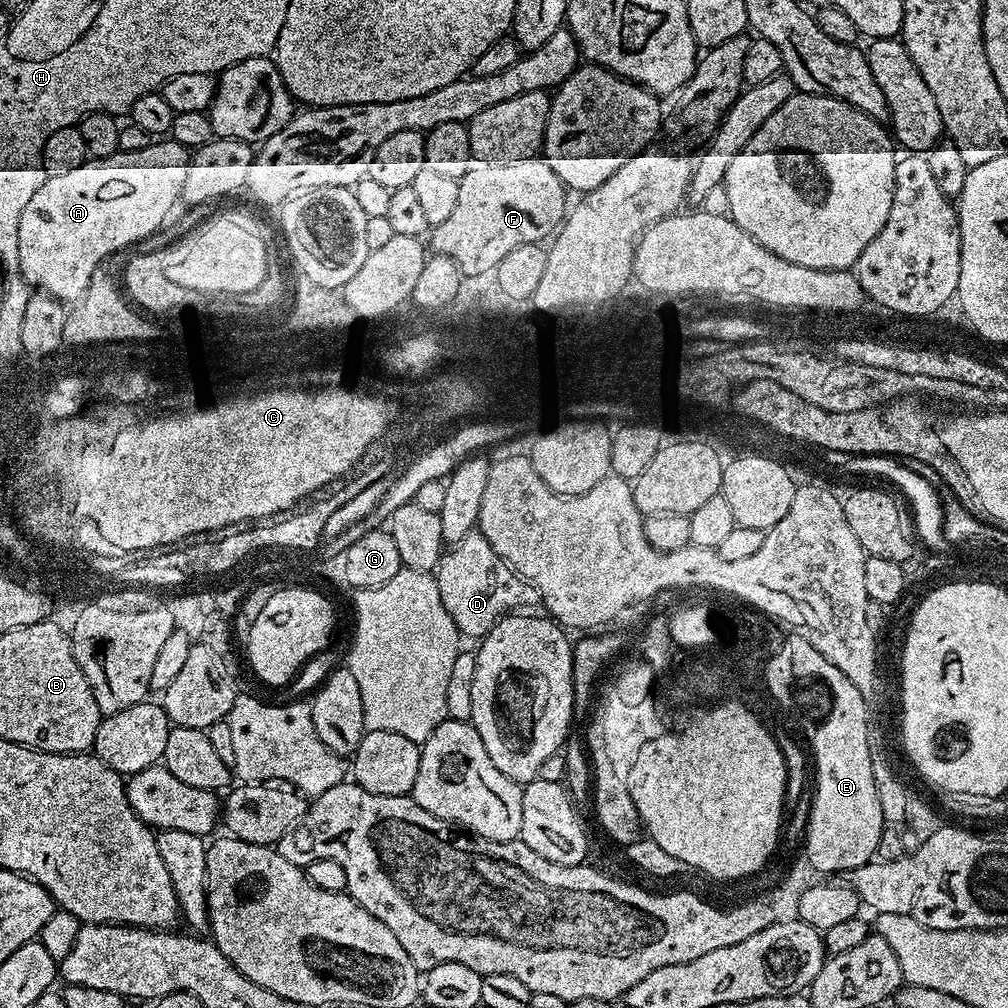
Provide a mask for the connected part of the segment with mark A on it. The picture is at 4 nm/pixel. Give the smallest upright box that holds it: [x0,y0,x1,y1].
[18,138,190,302]

